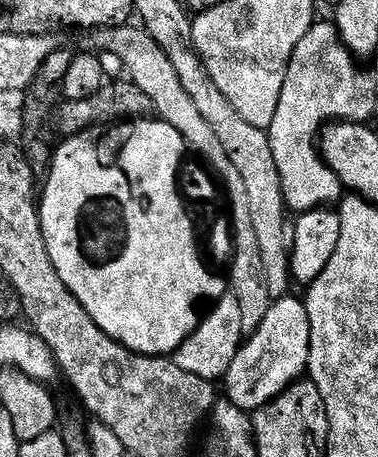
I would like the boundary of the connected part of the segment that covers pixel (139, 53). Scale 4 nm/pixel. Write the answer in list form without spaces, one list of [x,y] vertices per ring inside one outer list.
[[[132,23],[113,25],[95,30],[95,48],[106,52],[113,52],[122,57],[127,70],[132,72],[132,82],[150,99],[154,113],[159,120],[170,123],[174,131],[182,135],[182,139],[192,152],[199,155],[215,172],[219,180],[223,181],[228,190],[230,213],[232,209],[232,225],[236,228],[236,254],[232,257],[232,281],[230,277],[230,291],[234,299],[238,299],[238,307],[242,311],[242,331],[251,335],[266,319],[266,311],[270,311],[274,298],[266,287],[266,271],[262,271],[262,251],[258,251],[258,239],[254,236],[254,226],[250,224],[250,203],[246,199],[246,187],[242,184],[242,174],[230,163],[230,155],[226,155],[226,147],[214,135],[214,127],[206,123],[198,111],[197,105],[190,99],[186,87],[182,87],[182,79],[174,72],[170,59],[166,59],[166,51],[154,43],[154,39],[142,27],[136,29]]]

